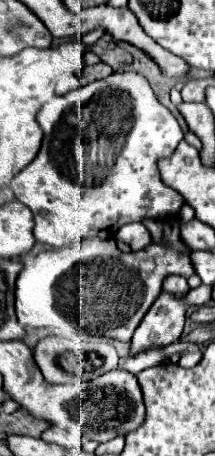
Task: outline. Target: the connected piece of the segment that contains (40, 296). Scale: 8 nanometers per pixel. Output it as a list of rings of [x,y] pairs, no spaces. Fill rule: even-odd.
[[[178,223],[164,225],[164,239],[170,245],[148,245],[136,253],[122,253],[114,239],[88,239],[84,243],[70,243],[60,249],[50,249],[38,253],[32,265],[26,265],[16,279],[16,317],[24,327],[58,327],[68,319],[72,325],[78,325],[90,335],[104,335],[118,341],[130,341],[134,329],[156,301],[162,291],[162,281],[166,275],[194,275],[190,263],[190,249],[180,239]]]

